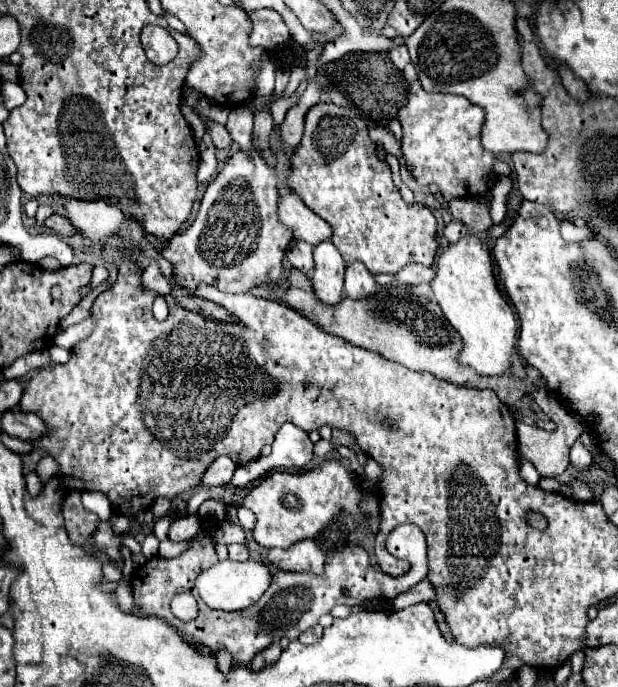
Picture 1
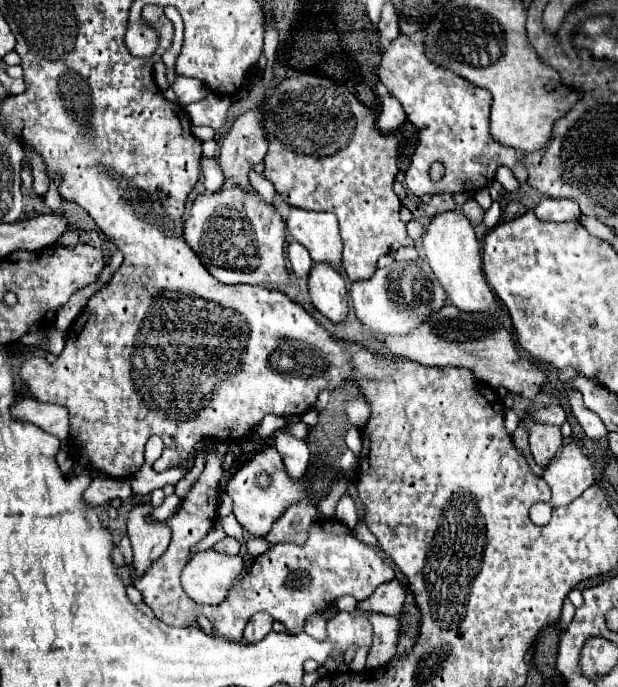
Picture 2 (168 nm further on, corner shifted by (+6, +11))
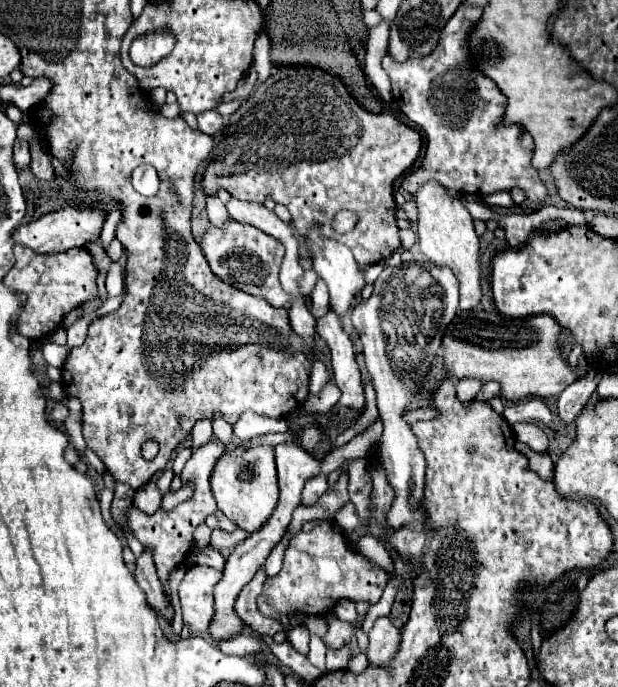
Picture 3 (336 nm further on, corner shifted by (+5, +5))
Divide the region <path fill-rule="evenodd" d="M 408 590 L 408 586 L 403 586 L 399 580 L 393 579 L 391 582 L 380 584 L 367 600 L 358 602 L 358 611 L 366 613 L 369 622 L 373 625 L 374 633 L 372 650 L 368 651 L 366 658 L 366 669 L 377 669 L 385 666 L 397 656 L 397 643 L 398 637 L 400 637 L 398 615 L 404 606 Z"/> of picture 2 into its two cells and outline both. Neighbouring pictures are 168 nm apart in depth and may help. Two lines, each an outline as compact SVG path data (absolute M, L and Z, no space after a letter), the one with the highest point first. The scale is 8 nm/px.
M393 579L391 582L384 582L367 600L358 602L358 611L363 613L373 611L398 617L404 606L408 590L408 586L403 586L399 580Z
M368 611L366 615L374 633L372 650L368 651L366 658L366 669L377 669L391 662L398 654L400 621L398 617L373 611Z

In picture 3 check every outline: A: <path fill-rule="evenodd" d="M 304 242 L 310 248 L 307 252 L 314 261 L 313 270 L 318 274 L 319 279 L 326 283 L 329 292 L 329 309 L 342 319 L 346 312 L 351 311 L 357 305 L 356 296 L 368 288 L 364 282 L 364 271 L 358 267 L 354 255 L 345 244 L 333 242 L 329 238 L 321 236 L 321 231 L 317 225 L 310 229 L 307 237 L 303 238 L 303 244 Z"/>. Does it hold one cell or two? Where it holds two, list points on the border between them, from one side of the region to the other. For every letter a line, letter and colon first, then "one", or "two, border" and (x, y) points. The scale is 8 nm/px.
A: one

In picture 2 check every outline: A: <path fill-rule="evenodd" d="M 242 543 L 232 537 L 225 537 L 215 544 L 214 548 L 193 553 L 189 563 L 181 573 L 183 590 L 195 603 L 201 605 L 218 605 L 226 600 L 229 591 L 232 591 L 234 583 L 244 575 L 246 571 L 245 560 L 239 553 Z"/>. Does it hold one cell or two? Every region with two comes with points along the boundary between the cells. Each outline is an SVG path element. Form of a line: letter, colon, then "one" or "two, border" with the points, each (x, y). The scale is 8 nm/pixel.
A: two, border (213, 549), (230, 555), (239, 553)

